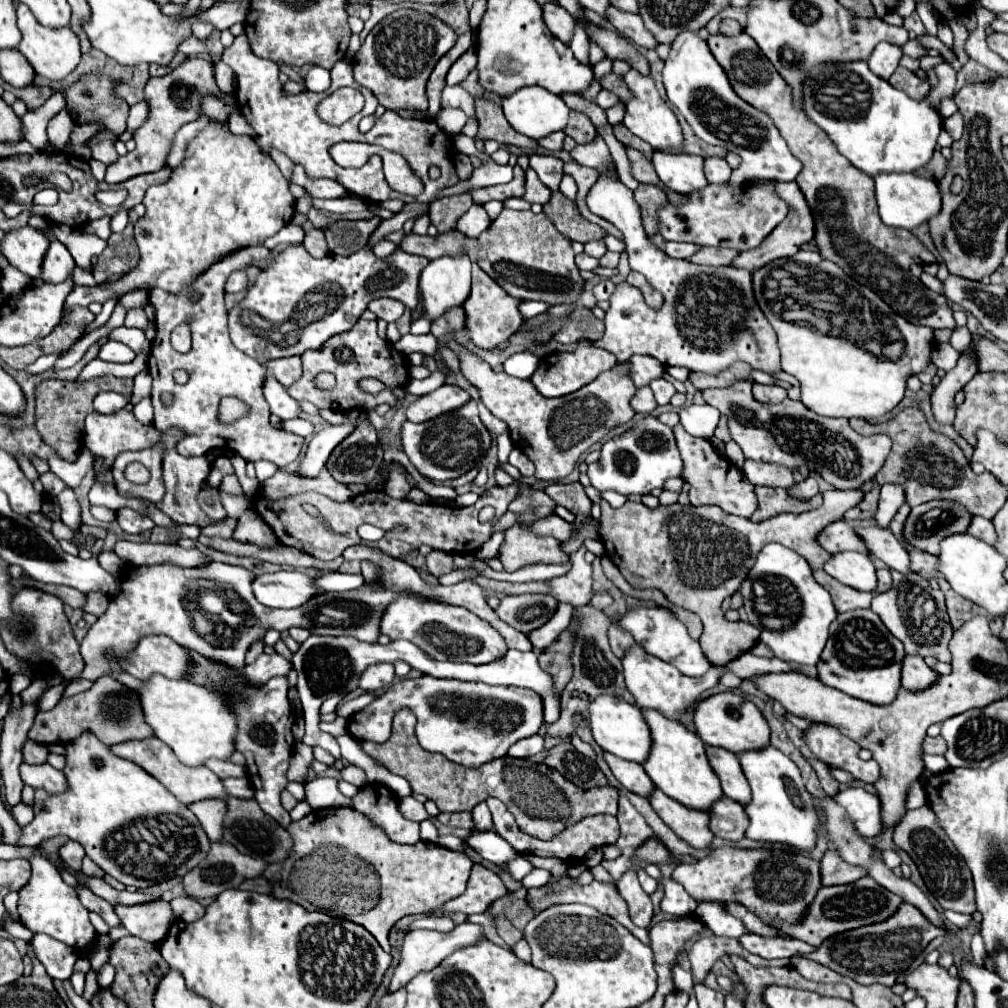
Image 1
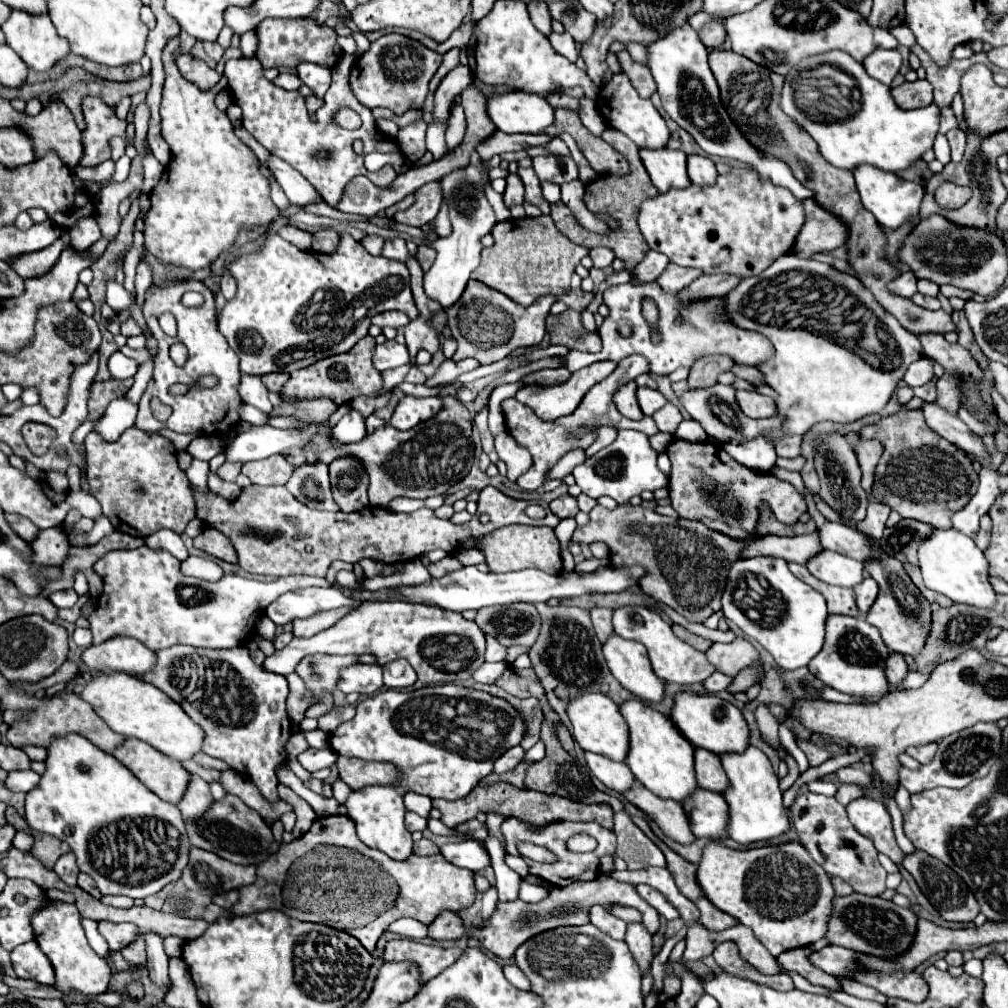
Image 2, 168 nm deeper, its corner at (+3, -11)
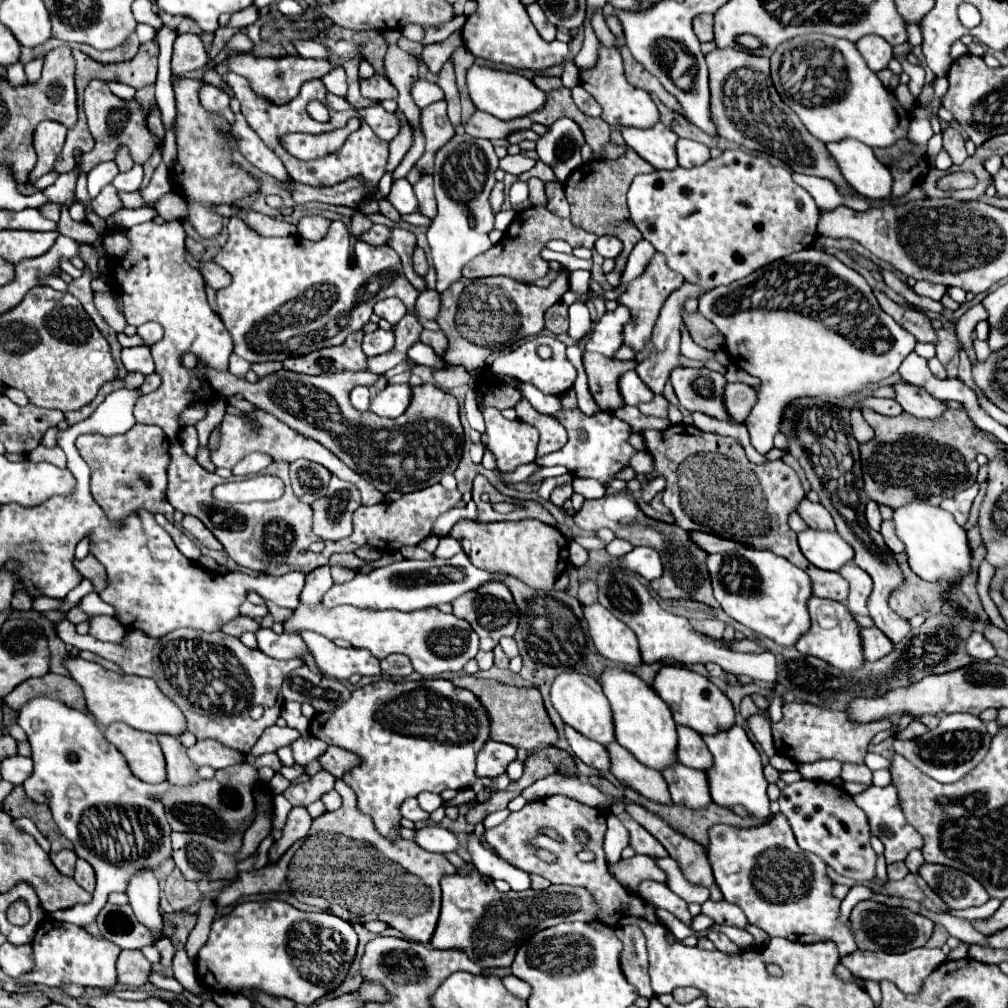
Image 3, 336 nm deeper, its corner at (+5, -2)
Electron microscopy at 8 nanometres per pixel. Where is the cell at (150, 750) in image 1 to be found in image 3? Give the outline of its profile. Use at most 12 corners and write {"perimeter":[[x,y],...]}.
{"perimeter":[[123,722],[105,738],[129,770],[149,784],[163,782],[165,758],[157,736]]}

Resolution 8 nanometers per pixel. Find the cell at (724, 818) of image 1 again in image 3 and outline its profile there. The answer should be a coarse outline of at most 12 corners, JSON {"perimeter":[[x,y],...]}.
{"perimeter":[[681,762],[661,770],[671,800],[703,808],[705,772]]}

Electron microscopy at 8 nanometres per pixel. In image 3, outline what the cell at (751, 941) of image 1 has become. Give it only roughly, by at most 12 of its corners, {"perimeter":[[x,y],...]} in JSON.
{"perimeter":[[941,948],[903,954],[855,950],[845,956],[853,974],[893,980],[917,994],[947,960]]}

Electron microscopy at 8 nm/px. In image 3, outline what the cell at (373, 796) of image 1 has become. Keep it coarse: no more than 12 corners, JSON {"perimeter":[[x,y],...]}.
{"perimeter":[[377,680],[311,734],[383,836],[423,790],[463,790],[489,720],[449,680]]}

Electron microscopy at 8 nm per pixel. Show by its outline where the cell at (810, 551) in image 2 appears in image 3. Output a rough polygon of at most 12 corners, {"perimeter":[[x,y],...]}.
{"perimeter":[[689,532],[689,538],[707,554],[741,548],[733,540],[709,534]]}

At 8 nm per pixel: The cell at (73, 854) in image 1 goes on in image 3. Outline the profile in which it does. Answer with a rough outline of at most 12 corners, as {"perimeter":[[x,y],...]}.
{"perimeter":[[71,850],[51,854],[51,862],[65,876],[73,876],[77,856]]}

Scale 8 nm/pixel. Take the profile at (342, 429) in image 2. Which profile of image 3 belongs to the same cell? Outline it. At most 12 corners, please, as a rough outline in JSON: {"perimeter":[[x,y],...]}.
{"perimeter":[[357,386],[351,404],[357,410],[369,410],[369,388]]}

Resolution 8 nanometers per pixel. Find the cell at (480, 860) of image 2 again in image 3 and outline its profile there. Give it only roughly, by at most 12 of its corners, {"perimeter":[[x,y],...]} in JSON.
{"perimeter":[[441,826],[415,830],[415,842],[429,852],[455,852],[453,832]]}

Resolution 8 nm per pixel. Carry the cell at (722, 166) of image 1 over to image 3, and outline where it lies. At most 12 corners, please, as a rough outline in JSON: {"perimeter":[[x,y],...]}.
{"perimeter":[[679,138],[677,160],[683,168],[709,160],[701,142]]}

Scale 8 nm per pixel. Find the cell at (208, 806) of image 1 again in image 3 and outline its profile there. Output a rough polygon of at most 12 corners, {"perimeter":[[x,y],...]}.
{"perimeter":[[159,734],[169,784],[193,784],[197,768],[179,738]]}

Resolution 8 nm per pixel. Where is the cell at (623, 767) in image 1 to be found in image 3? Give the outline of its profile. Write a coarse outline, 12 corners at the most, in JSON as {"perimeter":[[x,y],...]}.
{"perimeter":[[565,726],[573,754],[587,766],[609,770],[605,746]]}

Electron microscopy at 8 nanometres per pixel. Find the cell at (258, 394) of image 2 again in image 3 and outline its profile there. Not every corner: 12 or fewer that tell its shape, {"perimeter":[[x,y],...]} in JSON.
{"perimeter":[[237,354],[229,360],[229,372],[245,378],[245,372],[251,368],[247,360]]}

